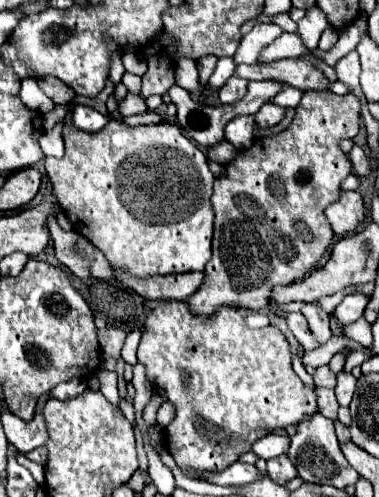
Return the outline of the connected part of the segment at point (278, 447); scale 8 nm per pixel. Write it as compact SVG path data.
M269 434L261 440L257 440L253 444L253 452L259 456L259 458L275 458L275 456L281 456L289 450L289 436L279 436L279 434Z

